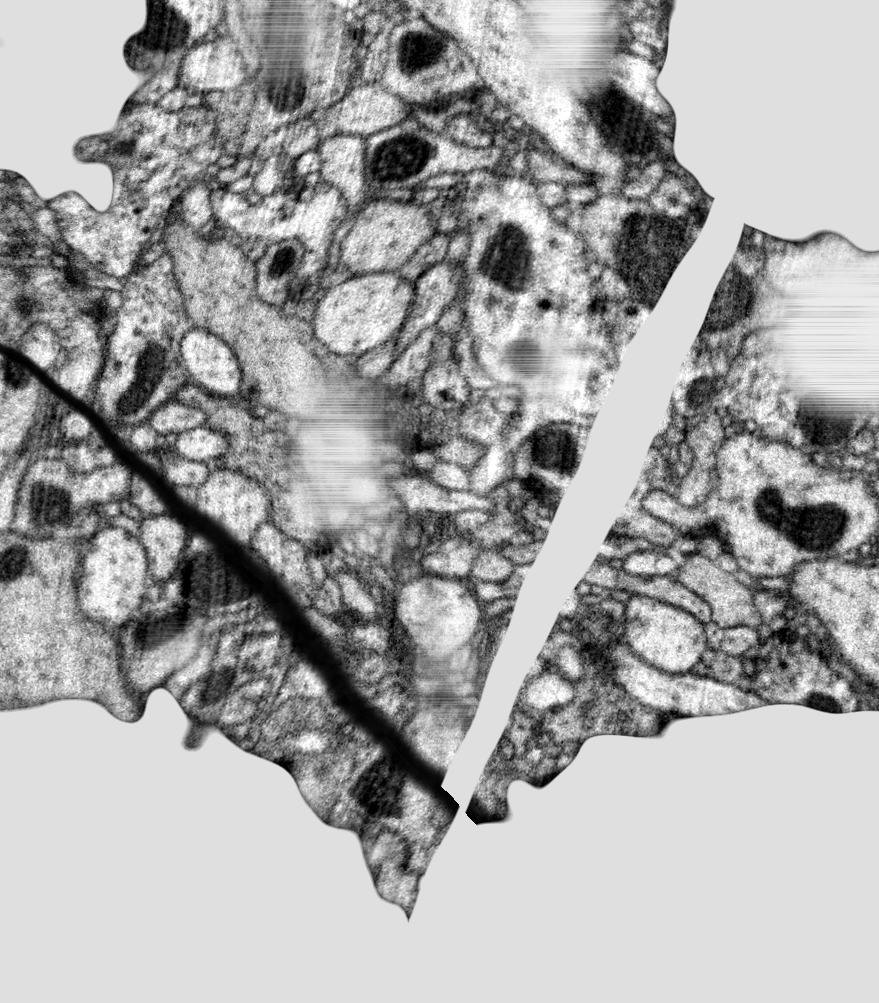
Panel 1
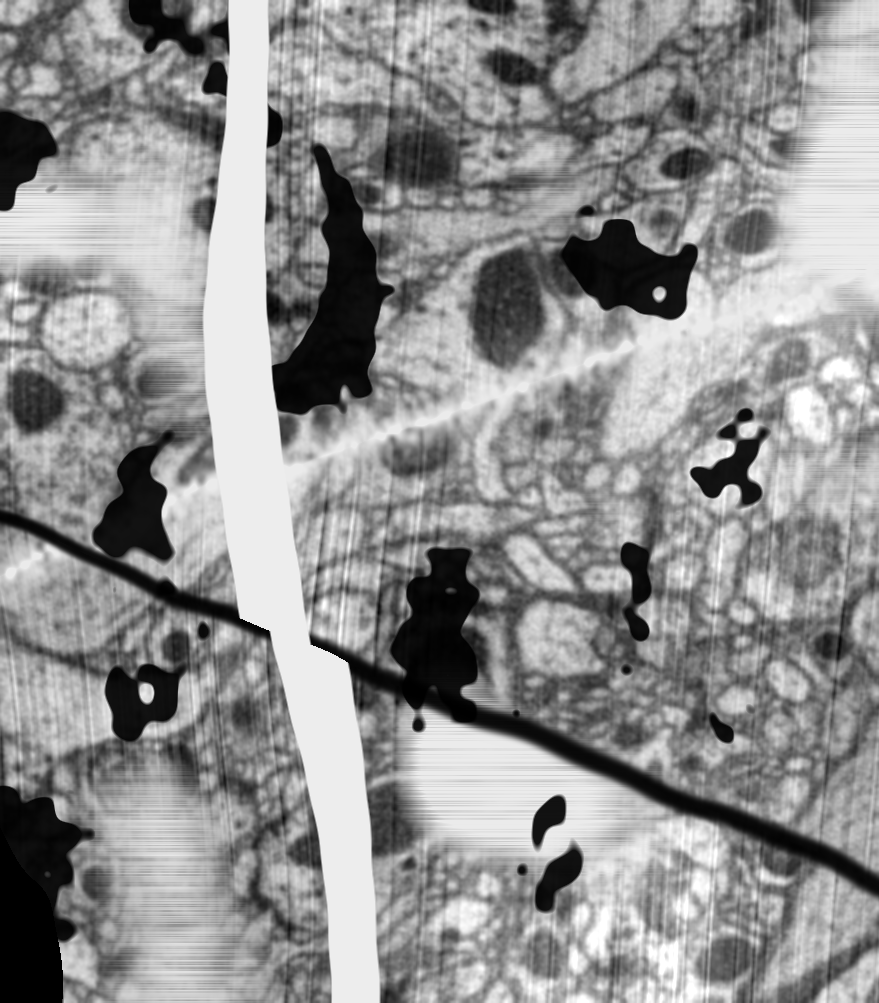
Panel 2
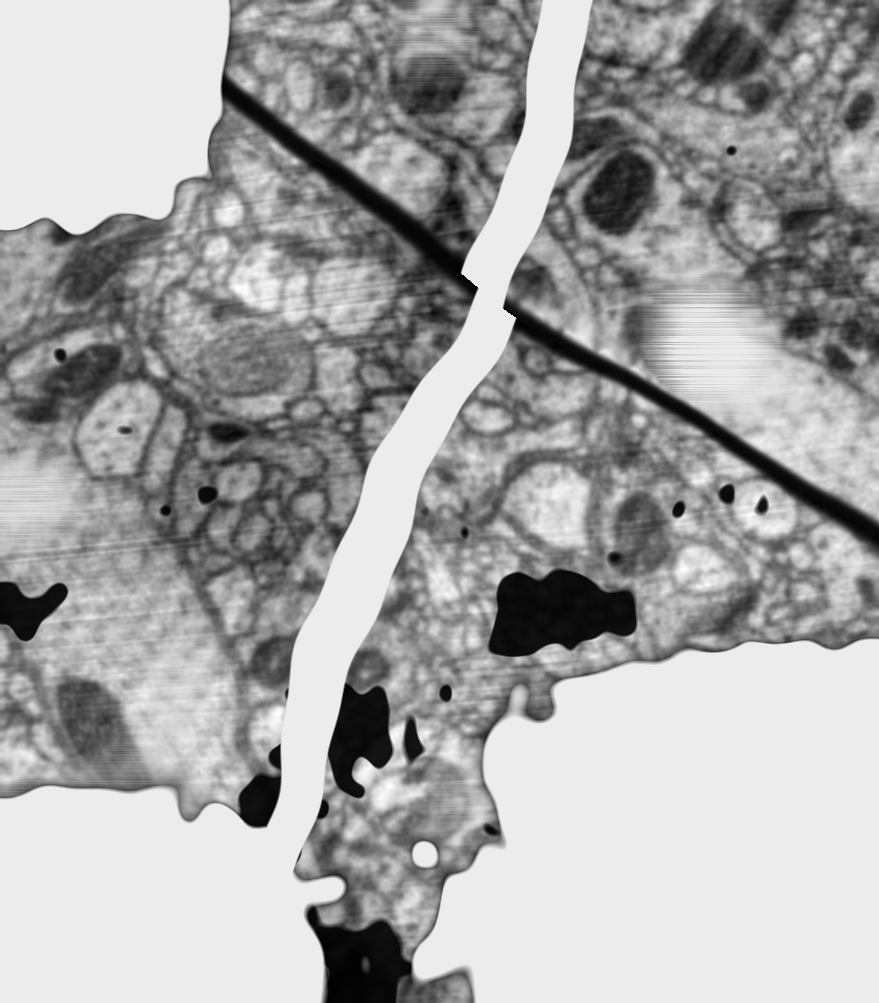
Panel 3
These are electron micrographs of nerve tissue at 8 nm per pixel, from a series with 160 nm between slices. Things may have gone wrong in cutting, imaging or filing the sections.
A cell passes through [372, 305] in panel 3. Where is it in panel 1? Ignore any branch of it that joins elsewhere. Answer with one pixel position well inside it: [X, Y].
[226, 511]

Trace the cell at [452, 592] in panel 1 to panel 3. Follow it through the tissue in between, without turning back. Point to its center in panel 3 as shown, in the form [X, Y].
[552, 501]

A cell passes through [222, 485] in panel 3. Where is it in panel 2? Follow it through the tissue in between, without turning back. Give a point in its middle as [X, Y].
[788, 684]

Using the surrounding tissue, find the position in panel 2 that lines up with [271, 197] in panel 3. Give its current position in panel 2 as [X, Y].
[817, 347]

